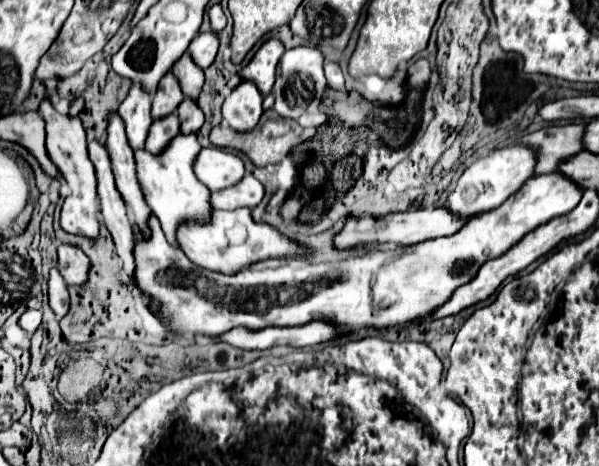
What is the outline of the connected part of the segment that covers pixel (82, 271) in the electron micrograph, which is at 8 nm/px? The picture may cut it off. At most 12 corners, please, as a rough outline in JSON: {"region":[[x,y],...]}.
{"region":[[58,246],[58,270],[68,286],[84,284],[90,260],[78,246]]}

